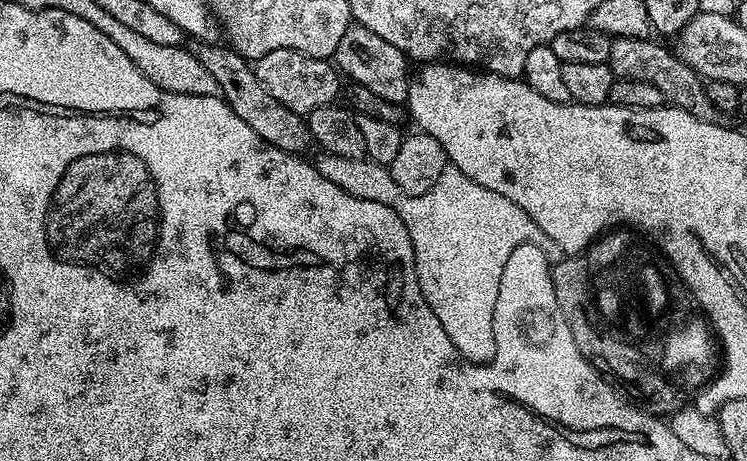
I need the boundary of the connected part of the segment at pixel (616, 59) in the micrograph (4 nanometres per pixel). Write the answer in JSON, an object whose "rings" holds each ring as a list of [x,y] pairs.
{"rings":[[[634,38],[613,39],[610,46],[610,58],[608,63],[612,73],[621,80],[637,80],[638,82],[650,82],[664,95],[665,101],[673,108],[681,108],[682,111],[697,116],[700,120],[708,120],[712,124],[721,123],[722,113],[714,106],[712,99],[704,89],[705,81],[699,74],[681,60],[675,51],[663,48],[655,44],[655,39],[635,40]]]}

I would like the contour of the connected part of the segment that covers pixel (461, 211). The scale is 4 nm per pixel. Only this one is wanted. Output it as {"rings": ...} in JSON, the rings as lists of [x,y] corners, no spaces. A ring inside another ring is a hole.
{"rings":[[[320,154],[314,160],[314,167],[334,186],[341,188],[346,194],[354,198],[362,198],[366,202],[382,202],[382,206],[390,206],[402,218],[406,230],[414,246],[416,259],[416,273],[418,286],[430,306],[438,322],[442,322],[442,330],[450,334],[450,342],[454,342],[456,349],[475,364],[486,364],[496,356],[496,303],[500,293],[500,283],[506,270],[506,261],[518,246],[533,244],[538,250],[548,253],[548,263],[553,265],[566,259],[566,253],[554,238],[542,234],[538,222],[522,210],[510,198],[502,198],[502,194],[494,194],[494,190],[486,190],[486,186],[478,186],[462,170],[445,166],[438,182],[426,194],[409,196],[394,182],[391,171],[385,165],[376,164],[370,159],[342,158]]]}

